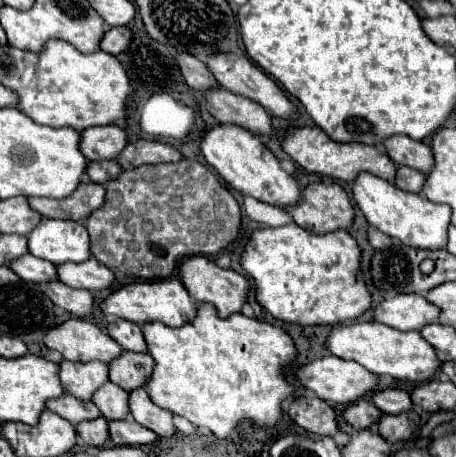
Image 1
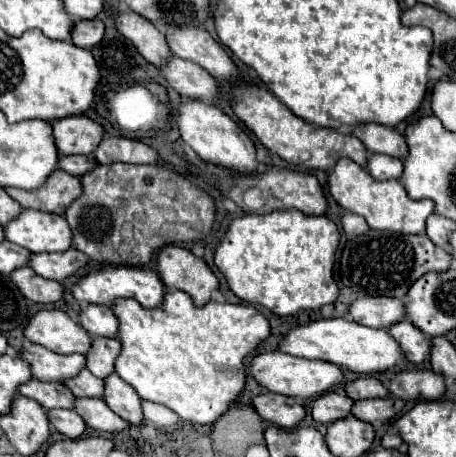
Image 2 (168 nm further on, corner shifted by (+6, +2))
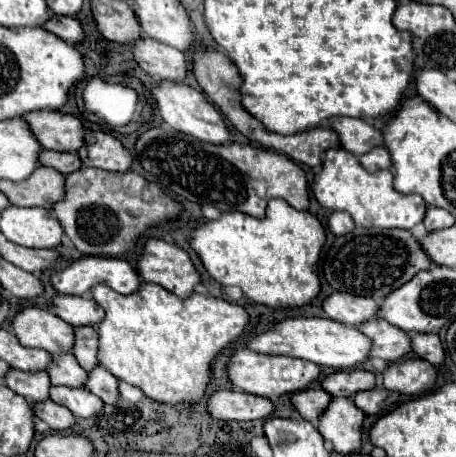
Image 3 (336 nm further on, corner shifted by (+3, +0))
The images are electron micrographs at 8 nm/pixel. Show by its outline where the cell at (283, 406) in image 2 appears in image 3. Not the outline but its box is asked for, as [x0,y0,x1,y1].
[206,391,274,421]

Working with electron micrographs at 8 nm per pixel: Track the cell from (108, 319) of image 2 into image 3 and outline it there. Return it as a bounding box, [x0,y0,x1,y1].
[50,295,104,325]

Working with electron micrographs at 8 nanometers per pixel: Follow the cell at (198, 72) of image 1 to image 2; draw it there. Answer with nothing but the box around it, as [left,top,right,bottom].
[117,11,173,67]

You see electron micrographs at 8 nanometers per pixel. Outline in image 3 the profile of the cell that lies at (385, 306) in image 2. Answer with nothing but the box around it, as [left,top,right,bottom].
[322,293,378,325]

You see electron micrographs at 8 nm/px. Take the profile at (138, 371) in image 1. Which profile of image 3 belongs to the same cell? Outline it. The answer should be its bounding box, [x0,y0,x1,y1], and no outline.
[72,327,98,369]

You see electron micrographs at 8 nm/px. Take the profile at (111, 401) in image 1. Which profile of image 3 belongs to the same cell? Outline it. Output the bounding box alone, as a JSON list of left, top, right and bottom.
[48,355,86,387]

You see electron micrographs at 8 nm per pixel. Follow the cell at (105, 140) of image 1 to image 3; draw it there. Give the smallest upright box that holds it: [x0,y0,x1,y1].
[22,111,84,153]

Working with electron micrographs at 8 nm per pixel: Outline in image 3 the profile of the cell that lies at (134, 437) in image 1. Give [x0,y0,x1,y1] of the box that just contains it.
[50,385,102,417]

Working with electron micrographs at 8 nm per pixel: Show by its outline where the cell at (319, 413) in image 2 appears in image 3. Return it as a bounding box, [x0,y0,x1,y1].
[290,389,330,421]

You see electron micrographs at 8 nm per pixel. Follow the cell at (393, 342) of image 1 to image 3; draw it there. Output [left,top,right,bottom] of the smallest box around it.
[248,317,372,369]

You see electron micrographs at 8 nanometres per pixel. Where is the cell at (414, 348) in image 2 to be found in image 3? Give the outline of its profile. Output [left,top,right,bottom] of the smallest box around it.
[358,319,412,361]

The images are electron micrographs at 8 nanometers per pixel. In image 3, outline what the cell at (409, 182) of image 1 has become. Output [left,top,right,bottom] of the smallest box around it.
[360,147,392,171]

